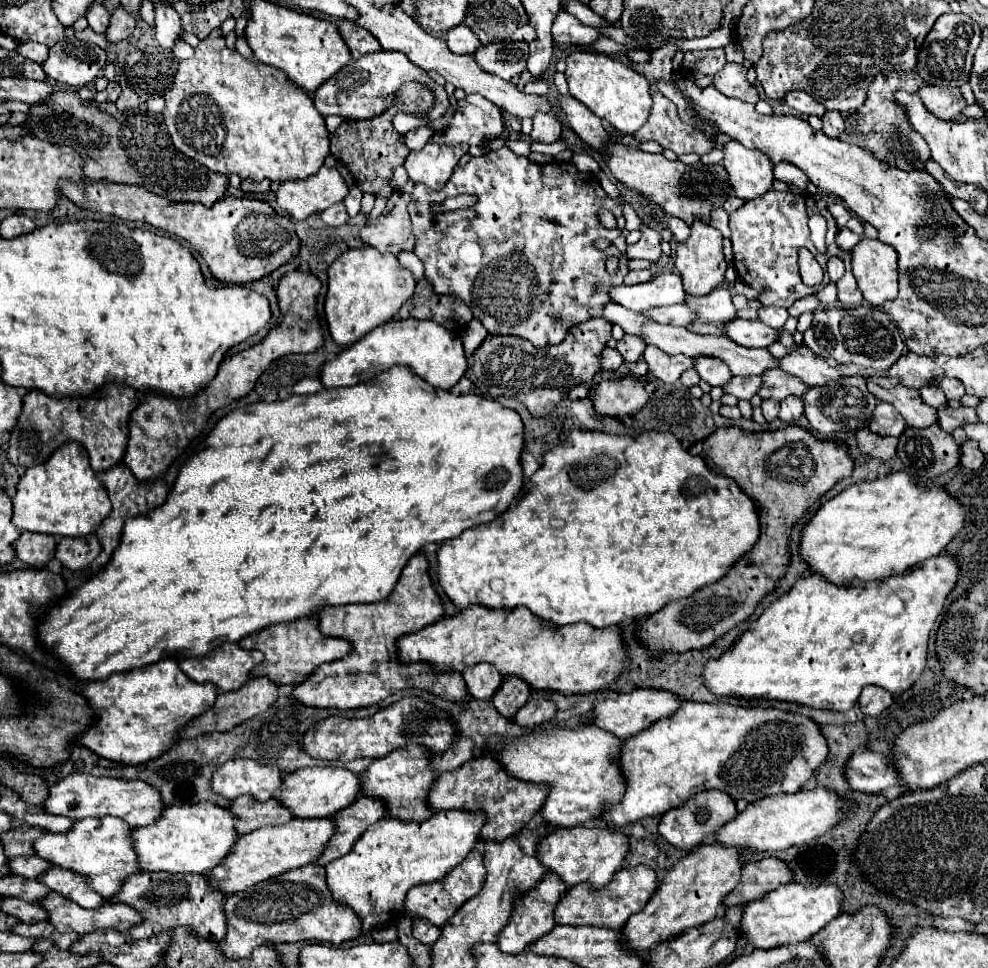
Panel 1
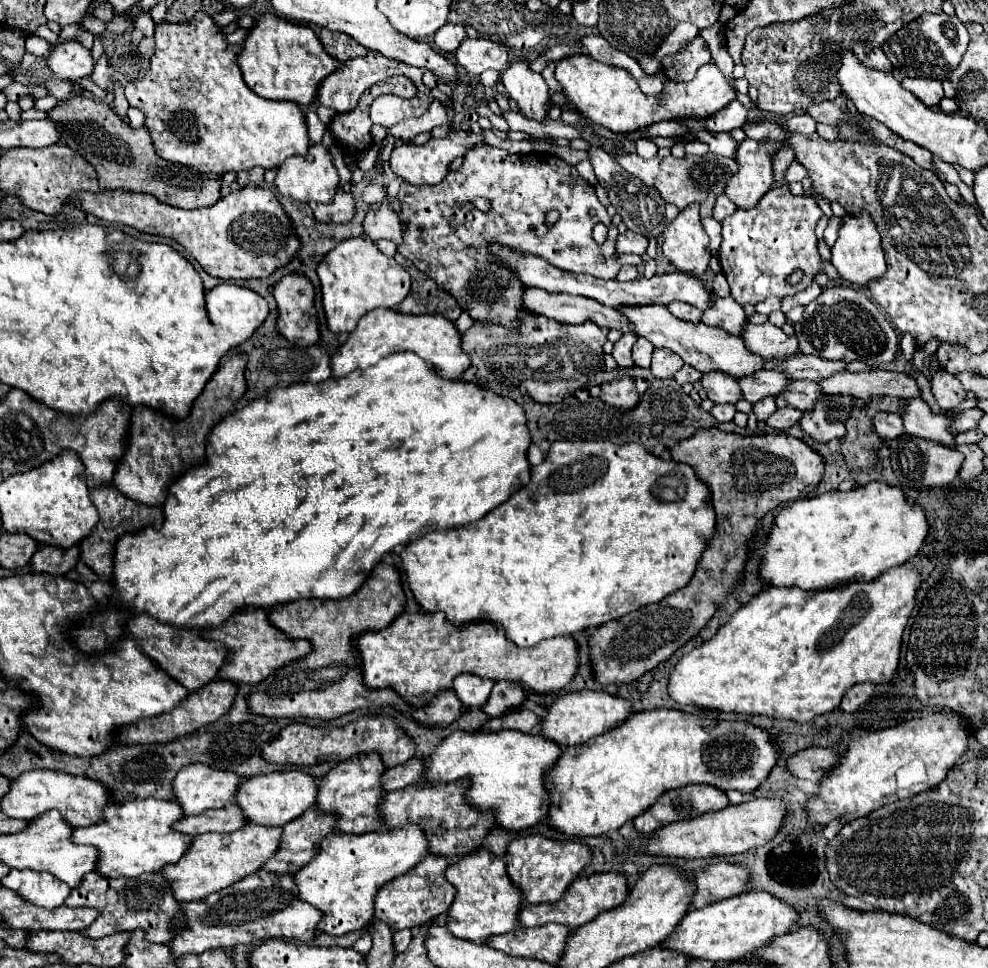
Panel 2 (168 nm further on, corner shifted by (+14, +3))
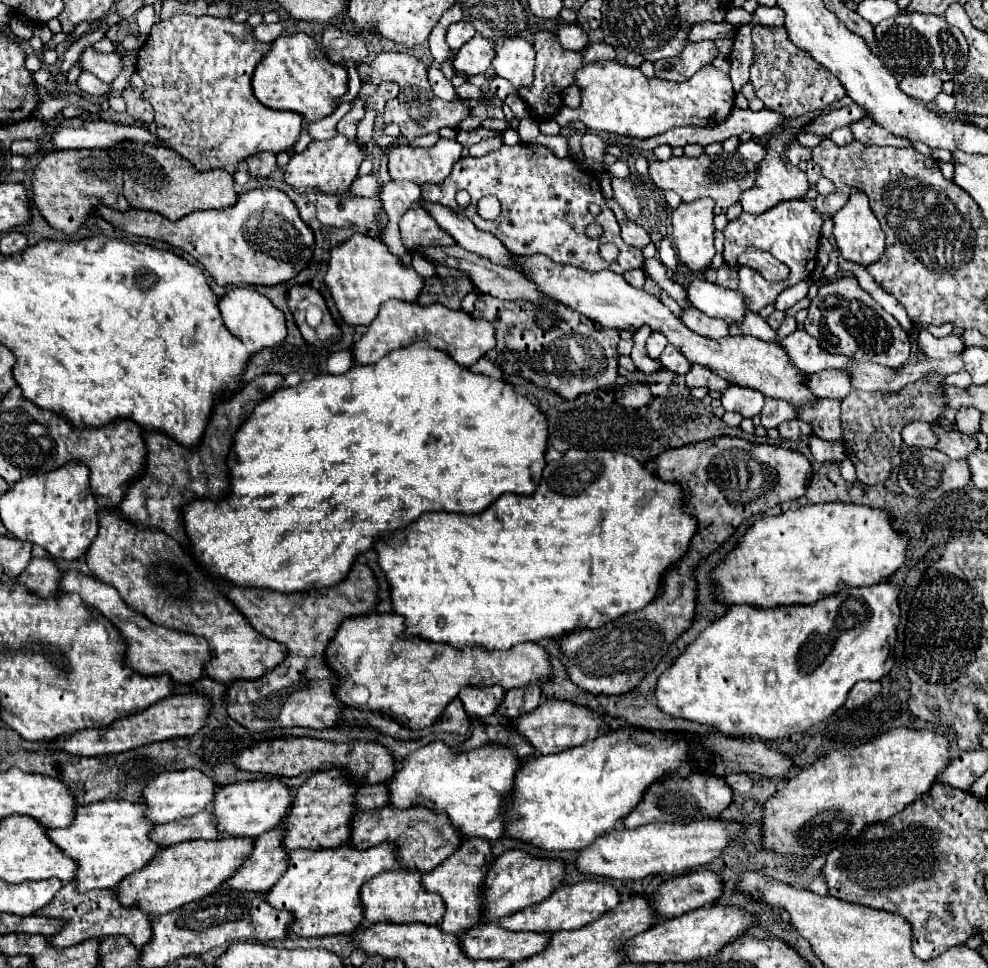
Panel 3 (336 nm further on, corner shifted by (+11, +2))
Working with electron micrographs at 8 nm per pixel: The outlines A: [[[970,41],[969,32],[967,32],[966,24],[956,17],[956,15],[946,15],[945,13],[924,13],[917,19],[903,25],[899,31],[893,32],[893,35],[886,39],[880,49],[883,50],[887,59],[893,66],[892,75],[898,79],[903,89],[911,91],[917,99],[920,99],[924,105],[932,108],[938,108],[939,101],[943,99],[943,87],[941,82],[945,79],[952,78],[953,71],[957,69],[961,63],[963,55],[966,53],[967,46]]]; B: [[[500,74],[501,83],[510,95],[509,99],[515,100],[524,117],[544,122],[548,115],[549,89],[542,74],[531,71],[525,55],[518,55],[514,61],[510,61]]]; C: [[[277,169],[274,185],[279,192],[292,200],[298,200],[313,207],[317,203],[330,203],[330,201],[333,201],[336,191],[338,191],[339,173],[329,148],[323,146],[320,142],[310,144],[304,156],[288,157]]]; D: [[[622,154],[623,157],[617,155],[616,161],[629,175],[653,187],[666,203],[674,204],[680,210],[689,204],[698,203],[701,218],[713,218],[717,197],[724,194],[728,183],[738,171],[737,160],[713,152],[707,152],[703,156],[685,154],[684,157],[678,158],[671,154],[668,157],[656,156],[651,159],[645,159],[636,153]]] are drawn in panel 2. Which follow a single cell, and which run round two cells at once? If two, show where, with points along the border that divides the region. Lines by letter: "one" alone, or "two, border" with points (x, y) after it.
A: two, border (900, 82), (905, 77), (917, 76), (936, 78), (940, 82)
B: one
C: one
D: one

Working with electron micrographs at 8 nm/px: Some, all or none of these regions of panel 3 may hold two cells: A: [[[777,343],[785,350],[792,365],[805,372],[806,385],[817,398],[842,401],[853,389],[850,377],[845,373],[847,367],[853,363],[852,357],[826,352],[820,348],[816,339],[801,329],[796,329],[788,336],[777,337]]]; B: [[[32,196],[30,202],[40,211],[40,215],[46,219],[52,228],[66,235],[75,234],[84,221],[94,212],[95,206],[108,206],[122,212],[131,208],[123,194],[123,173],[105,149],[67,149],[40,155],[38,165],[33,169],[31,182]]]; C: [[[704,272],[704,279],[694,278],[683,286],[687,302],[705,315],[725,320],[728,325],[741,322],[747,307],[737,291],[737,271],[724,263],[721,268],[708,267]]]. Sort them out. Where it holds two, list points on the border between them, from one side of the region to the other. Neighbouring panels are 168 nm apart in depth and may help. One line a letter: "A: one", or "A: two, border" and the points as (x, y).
A: two, border (844, 370), (833, 368), (805, 373)
B: one
C: two, border (704, 278), (718, 285), (736, 290)

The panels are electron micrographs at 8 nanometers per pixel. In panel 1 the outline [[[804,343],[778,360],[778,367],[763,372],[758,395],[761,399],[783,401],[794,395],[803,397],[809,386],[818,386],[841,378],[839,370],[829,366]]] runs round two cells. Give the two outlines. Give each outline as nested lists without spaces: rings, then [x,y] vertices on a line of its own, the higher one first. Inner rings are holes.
[[[803,343],[797,350],[779,359],[778,367],[783,373],[799,378],[800,382],[807,387],[822,385],[832,379],[841,378],[839,370],[829,366],[823,359]]]
[[[779,367],[764,371],[761,378],[758,390],[761,399],[773,398],[775,401],[783,401],[791,395],[803,397],[808,388],[799,378],[783,373]]]

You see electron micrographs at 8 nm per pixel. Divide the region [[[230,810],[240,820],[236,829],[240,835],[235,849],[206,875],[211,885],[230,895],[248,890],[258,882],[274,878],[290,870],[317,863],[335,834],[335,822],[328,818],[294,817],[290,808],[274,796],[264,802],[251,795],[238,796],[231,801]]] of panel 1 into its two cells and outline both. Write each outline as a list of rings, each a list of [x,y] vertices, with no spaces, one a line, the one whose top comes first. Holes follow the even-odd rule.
[[[251,795],[238,796],[231,801],[230,810],[240,818],[236,825],[239,835],[254,832],[264,826],[288,824],[294,819],[291,809],[284,806],[276,796],[264,802]]]
[[[294,817],[288,824],[264,826],[254,832],[240,835],[231,854],[206,875],[211,885],[220,888],[227,895],[242,892],[268,878],[317,863],[333,834],[335,834],[335,822],[332,817]]]

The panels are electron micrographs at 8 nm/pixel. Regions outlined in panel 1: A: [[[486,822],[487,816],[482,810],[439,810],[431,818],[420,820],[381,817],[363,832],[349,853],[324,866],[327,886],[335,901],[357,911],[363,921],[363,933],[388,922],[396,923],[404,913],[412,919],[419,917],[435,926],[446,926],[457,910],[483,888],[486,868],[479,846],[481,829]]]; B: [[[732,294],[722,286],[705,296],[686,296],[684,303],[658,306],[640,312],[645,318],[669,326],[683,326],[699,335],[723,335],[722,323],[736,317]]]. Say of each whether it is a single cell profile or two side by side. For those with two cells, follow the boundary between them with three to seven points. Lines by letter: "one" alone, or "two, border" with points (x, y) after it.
A: two, border (478, 848), (474, 848), (443, 877), (415, 885), (406, 894), (403, 909), (405, 912)
B: two, border (683, 304), (692, 313), (692, 318), (686, 326)

